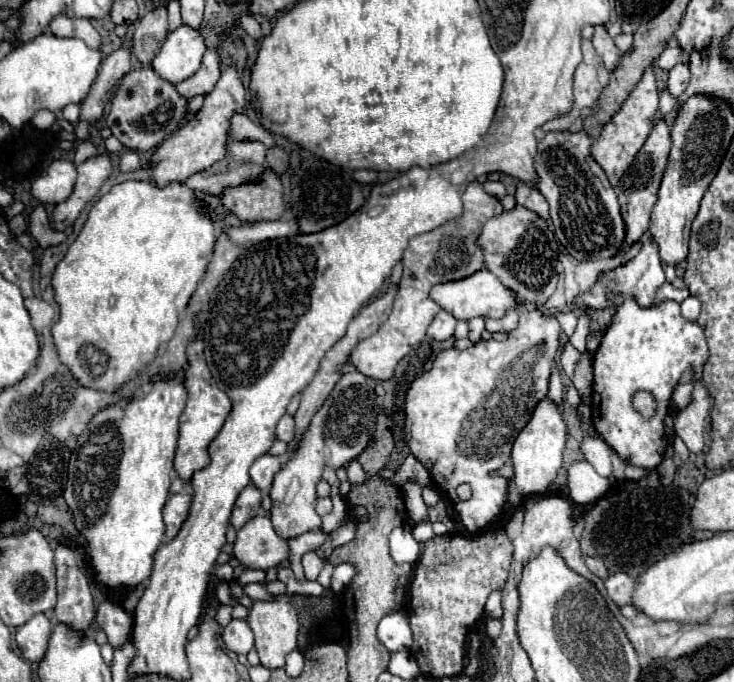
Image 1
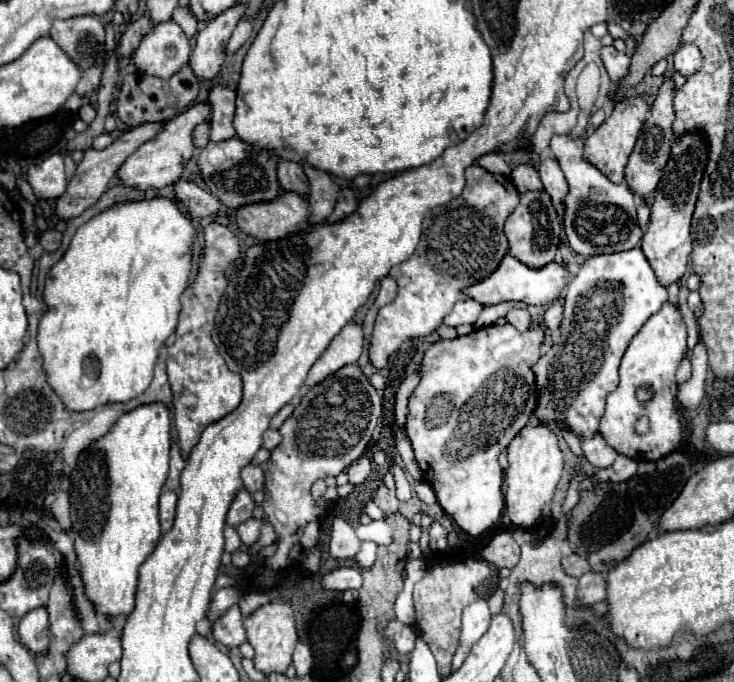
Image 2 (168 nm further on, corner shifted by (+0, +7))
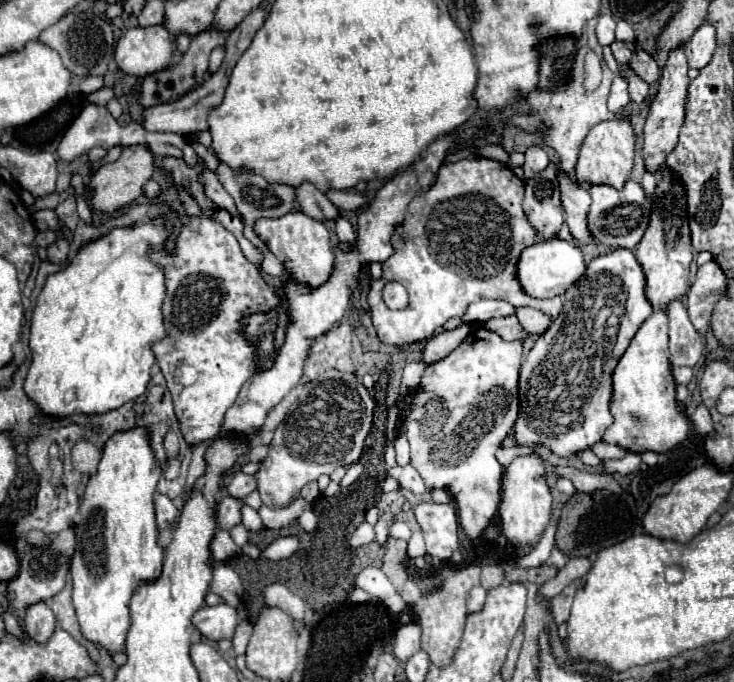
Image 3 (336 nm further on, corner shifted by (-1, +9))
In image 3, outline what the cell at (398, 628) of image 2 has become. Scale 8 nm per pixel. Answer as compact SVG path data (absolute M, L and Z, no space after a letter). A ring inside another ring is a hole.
M404 624L396 632L394 642L394 656L400 662L406 662L414 652L420 650L420 626L418 624Z

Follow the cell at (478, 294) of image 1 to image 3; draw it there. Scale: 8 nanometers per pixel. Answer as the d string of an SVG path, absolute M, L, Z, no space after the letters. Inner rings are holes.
M560 238L546 240L532 244L522 250L518 264L516 264L516 278L522 286L522 290L532 298L554 298L562 296L586 270L582 252L576 244L568 244Z

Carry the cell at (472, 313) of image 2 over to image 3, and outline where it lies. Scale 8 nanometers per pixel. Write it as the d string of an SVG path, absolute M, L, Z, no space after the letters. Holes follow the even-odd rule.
M478 300L466 308L462 314L462 322L472 324L472 322L486 322L490 318L500 318L500 316L510 316L514 314L514 306L506 304L504 300Z

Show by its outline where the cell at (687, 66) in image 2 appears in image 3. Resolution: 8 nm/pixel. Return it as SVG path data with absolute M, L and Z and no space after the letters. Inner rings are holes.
M702 24L694 36L684 44L684 52L688 56L688 66L690 68L704 68L716 48L716 38L714 38L714 28L710 24Z

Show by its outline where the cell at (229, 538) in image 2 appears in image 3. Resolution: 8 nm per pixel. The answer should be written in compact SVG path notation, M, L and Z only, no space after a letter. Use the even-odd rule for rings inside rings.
M218 530L216 532L216 536L214 536L212 544L210 544L210 550L212 550L212 558L214 560L224 560L224 562L228 562L230 558L242 554L242 550L230 538L228 530Z

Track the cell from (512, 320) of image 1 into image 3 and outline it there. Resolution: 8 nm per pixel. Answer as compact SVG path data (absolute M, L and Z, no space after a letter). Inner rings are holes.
M518 308L516 310L516 318L520 322L520 326L528 332L528 334L542 334L548 326L550 326L550 318L534 308Z

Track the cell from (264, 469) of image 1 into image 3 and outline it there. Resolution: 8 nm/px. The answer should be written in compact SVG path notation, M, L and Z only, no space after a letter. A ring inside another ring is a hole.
M238 470L232 476L232 480L228 482L226 490L228 490L230 496L238 496L238 500L244 500L250 492L256 490L256 478L250 476L250 474L244 474L242 470Z

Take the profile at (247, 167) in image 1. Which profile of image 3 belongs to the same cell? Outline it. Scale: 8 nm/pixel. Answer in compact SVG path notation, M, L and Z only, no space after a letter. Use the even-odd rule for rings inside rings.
M218 164L216 176L218 176L220 184L226 188L226 192L228 192L228 194L234 198L234 202L236 202L236 208L238 208L242 220L244 220L244 236L246 236L256 248L260 248L260 252L262 252L262 264L260 264L262 270L264 270L266 274L278 278L278 268L282 268L282 262L280 262L280 260L266 248L266 244L252 232L252 224L254 224L254 220L258 220L258 218L262 218L262 216L266 216L266 218L278 218L278 216L284 216L286 212L296 210L298 206L294 204L294 188L292 188L292 186L286 186L286 184L270 184L268 180L264 180L262 176L256 176L256 174L250 172L250 170L246 170L246 172L242 172L242 170L232 170L232 168L226 166L226 164Z

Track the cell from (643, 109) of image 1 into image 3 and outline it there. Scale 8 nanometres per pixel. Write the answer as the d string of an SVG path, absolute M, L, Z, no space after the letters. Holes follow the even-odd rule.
M612 118L602 124L596 124L588 132L580 148L580 156L576 164L578 182L608 184L612 188L622 190L634 166L634 150L636 150L636 134L634 134L634 126L630 118Z

